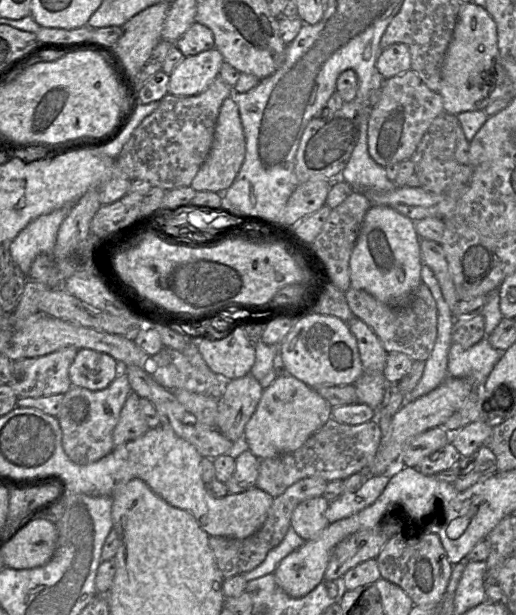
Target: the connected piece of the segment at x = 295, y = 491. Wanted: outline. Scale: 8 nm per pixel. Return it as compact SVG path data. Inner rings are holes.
M319 477L305 478L289 486L281 495L274 498L268 516L261 528L245 539L209 536L209 546L213 551L216 564L224 578L250 572L263 562L267 553L285 537L291 526L291 515L296 506L304 500L320 497L327 481Z

